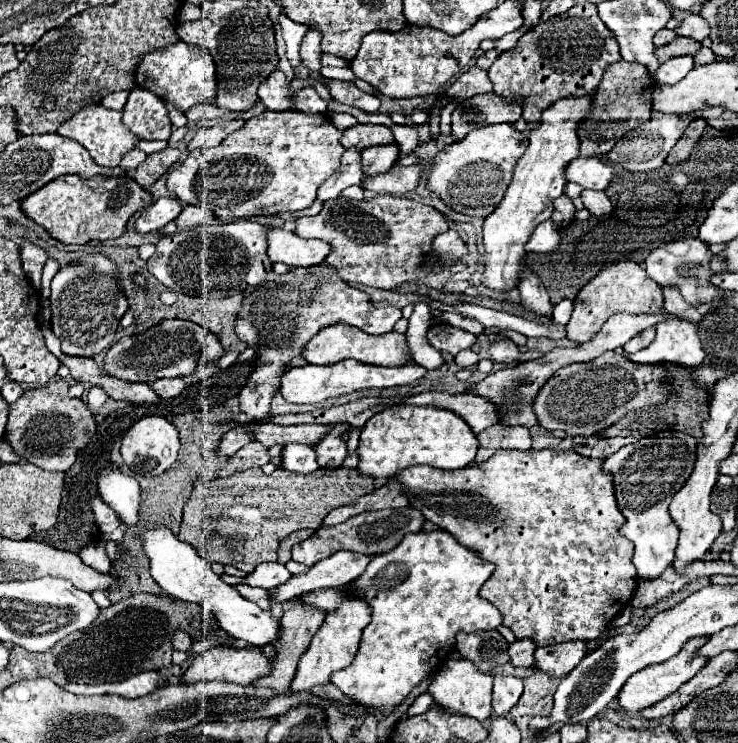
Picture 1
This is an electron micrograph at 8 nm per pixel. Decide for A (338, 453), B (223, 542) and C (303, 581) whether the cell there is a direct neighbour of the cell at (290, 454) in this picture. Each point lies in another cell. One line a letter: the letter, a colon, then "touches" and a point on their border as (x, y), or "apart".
A: touches (315, 457)
B: touches (298, 472)
C: apart

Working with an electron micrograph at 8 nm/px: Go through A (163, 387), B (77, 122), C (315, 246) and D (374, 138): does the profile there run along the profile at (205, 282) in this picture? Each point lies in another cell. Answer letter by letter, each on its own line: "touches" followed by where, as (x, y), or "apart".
A: apart
B: apart
C: touches (267, 246)
D: apart

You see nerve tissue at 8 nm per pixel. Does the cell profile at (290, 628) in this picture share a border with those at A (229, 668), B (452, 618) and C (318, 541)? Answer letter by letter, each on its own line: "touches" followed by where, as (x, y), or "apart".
A: touches (264, 674)
B: touches (309, 606)
C: apart

